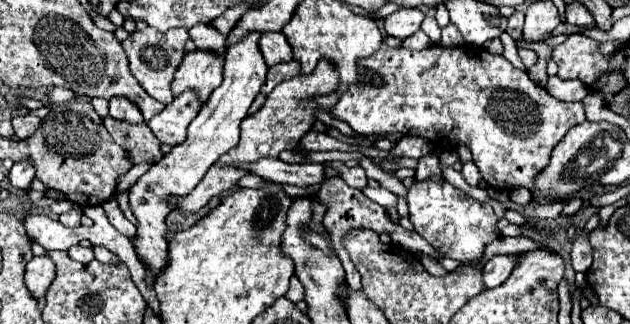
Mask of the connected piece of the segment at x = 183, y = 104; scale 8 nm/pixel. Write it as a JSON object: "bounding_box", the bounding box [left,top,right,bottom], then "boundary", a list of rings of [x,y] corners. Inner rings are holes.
{"bounding_box":[147,91,203,145],"boundary":[[[183,91],[177,95],[161,113],[157,113],[147,125],[151,127],[153,135],[159,139],[159,143],[165,145],[179,145],[185,141],[189,123],[197,117],[203,103],[197,95],[197,91]]]}

